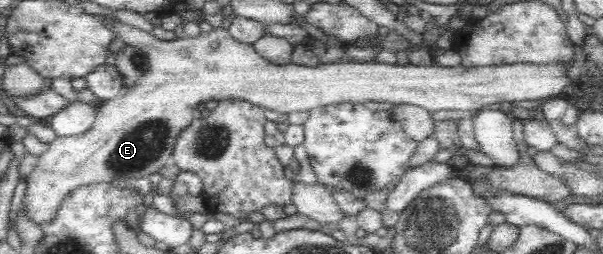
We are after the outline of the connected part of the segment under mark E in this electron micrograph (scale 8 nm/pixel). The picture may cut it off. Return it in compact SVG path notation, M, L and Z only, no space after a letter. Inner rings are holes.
M101 16L100 19L106 21L106 25L114 31L116 37L121 39L123 43L127 45L132 45L143 49L143 51L148 55L149 65L142 75L141 79L135 83L135 87L131 89L126 89L119 97L114 97L110 100L105 100L103 105L97 109L96 118L91 124L91 127L81 135L59 137L57 136L54 141L48 143L45 152L38 156L38 160L34 166L32 172L26 178L26 192L21 202L25 214L29 216L29 220L33 220L35 223L41 225L43 222L48 222L50 219L55 217L57 208L59 204L66 199L66 197L81 185L91 185L97 183L110 183L115 181L115 179L123 179L123 181L129 181L130 179L141 179L148 178L149 175L157 173L159 169L167 167L167 165L175 165L174 157L172 156L173 147L175 147L175 141L179 137L179 133L183 129L189 127L191 121L193 121L195 115L197 114L197 107L199 103L205 103L206 101L221 101L221 100L243 100L256 105L257 107L264 108L265 110L270 110L276 112L278 115L281 113L293 113L295 111L308 111L318 108L319 106L327 105L339 105L340 103L353 103L353 104L364 104L368 101L379 101L379 103L393 103L394 105L399 104L411 104L417 107L422 107L429 111L429 113L435 113L435 111L478 111L481 108L498 106L503 101L507 103L515 103L515 101L541 101L541 99L551 99L557 98L559 93L563 93L567 87L571 84L571 79L567 72L570 67L565 64L565 62L557 62L556 64L503 64L503 65L492 65L483 66L481 68L476 67L463 67L461 64L455 67L443 67L438 64L432 63L430 66L417 66L413 64L405 64L400 66L397 64L387 64L378 62L348 62L342 60L339 62L331 62L328 64L319 64L317 67L307 67L304 65L297 65L289 62L287 65L273 65L271 62L263 59L256 51L252 45L244 44L243 42L237 41L234 37L231 37L229 30L224 28L213 28L211 31L200 33L196 37L180 37L175 38L173 41L159 40L153 36L151 32L143 31L137 29L127 23L123 23L115 18L110 18L107 16Z

